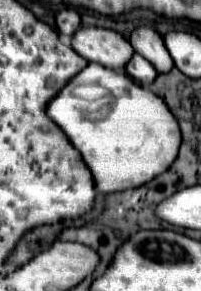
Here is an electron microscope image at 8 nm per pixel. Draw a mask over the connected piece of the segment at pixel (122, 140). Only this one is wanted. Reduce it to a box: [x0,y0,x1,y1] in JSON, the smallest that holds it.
[47,63,179,193]

